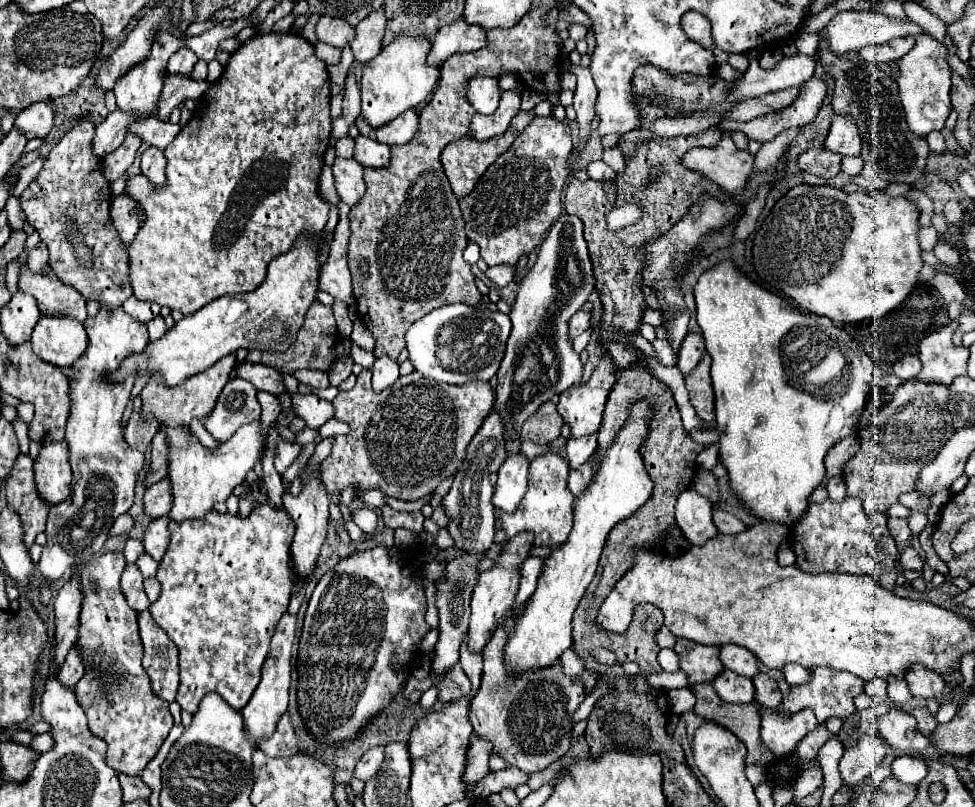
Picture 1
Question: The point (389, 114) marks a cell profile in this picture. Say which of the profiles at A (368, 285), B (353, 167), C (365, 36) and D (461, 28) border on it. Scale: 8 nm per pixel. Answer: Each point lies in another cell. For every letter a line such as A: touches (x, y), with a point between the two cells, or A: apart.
A: touches (439, 77)
B: apart
C: touches (374, 57)
D: touches (428, 53)

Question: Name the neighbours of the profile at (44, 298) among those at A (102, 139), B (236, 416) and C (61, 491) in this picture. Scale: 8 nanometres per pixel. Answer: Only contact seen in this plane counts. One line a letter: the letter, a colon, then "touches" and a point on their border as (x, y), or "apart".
A: apart
B: apart
C: apart

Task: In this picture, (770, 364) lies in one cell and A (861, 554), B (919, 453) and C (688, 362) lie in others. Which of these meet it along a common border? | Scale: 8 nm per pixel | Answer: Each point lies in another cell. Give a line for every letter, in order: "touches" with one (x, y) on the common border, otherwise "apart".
A: touches (802, 517)
B: touches (863, 411)
C: touches (704, 343)

